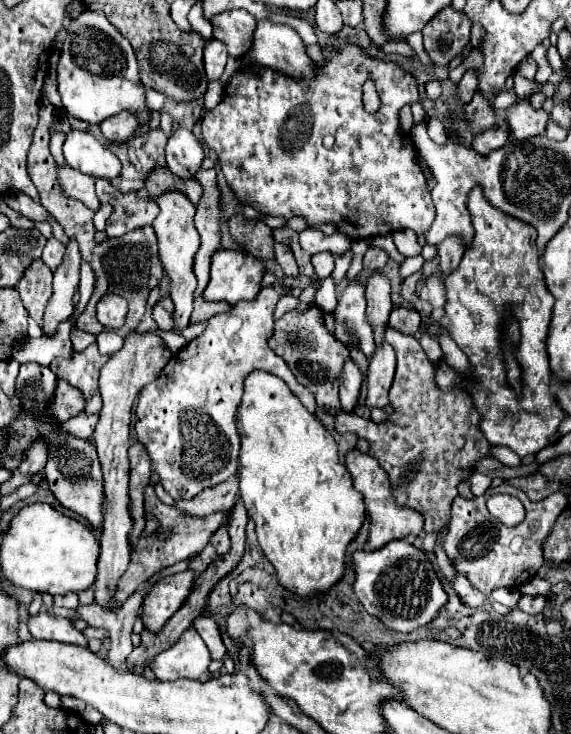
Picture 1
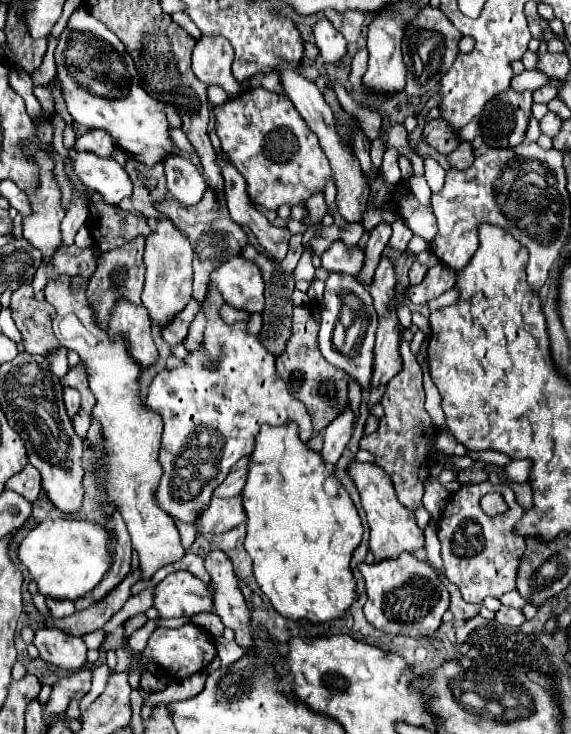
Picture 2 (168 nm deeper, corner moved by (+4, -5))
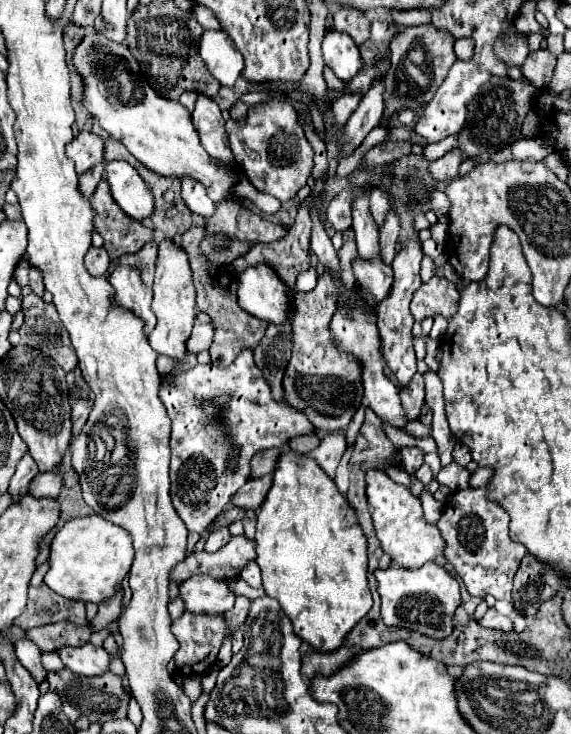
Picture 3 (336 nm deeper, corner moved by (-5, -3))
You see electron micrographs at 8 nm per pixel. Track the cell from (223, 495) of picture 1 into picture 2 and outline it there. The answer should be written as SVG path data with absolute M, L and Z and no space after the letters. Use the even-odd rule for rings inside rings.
M240 458L232 466L232 472L226 476L226 480L216 488L214 496L216 498L234 498L234 496L238 496L244 488L246 472L248 472L248 458Z

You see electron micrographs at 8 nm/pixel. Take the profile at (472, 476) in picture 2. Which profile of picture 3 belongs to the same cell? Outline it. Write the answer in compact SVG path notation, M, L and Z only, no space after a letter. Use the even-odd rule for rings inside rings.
M451 462L449 466L443 466L439 470L439 474L435 476L435 480L443 486L447 486L451 492L457 490L457 488L465 488L467 486L467 480L469 480L469 472L465 468L461 468L459 464Z

